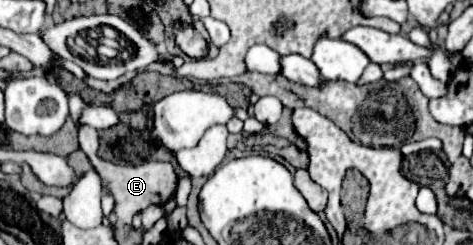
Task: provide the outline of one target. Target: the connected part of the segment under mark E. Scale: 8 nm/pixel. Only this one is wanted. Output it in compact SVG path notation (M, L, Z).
M83 125L79 129L79 145L91 159L91 165L101 175L101 179L107 181L107 185L111 185L111 195L115 199L115 215L121 223L129 225L133 215L141 213L149 205L165 205L169 199L175 197L177 175L171 163L147 161L147 165L115 165L111 161L103 161L99 157L99 131L89 125Z

